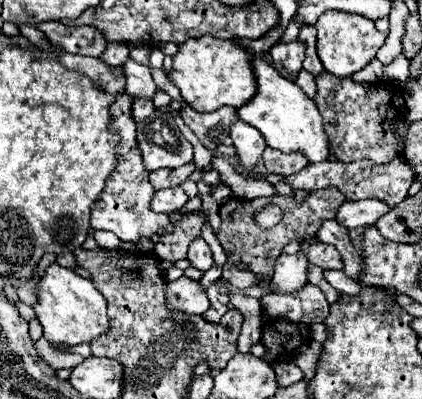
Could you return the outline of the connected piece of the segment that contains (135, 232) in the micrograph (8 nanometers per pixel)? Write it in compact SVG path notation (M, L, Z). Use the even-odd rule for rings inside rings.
M125 92L117 94L117 102L111 106L113 130L119 132L121 142L117 144L117 166L111 172L107 180L107 188L99 194L99 200L91 206L91 228L93 230L109 230L119 240L139 244L141 238L151 238L157 230L169 224L167 214L155 214L151 210L151 198L153 198L153 186L149 184L149 172L141 160L141 152L137 146L137 132L135 122L131 118L131 100Z

